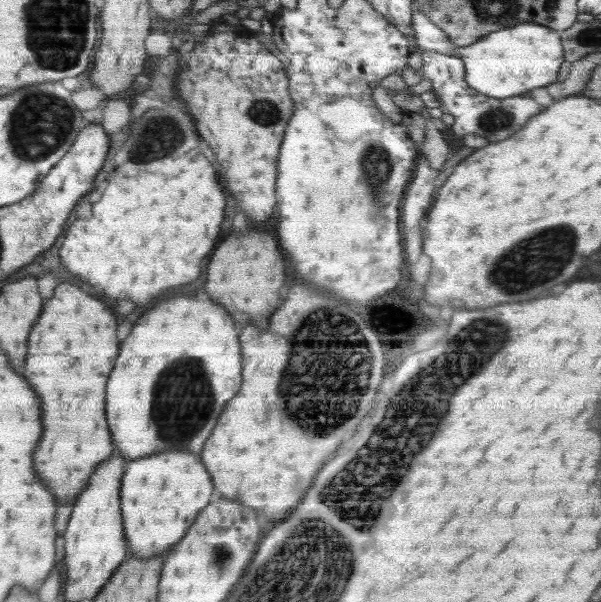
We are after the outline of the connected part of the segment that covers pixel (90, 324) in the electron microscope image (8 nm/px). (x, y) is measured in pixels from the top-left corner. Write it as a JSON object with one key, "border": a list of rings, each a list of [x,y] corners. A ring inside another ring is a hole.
{"border":[[[59,285],[53,299],[47,303],[47,311],[43,311],[39,323],[35,323],[35,331],[31,331],[31,355],[26,355],[27,367],[23,375],[27,375],[31,387],[39,391],[39,399],[43,399],[43,423],[47,423],[43,443],[39,443],[39,451],[35,451],[35,467],[39,467],[39,479],[47,483],[47,489],[59,505],[73,506],[99,463],[107,461],[115,450],[105,418],[105,383],[119,353],[115,327],[117,323],[111,309],[107,309],[99,298],[73,285]]]}

